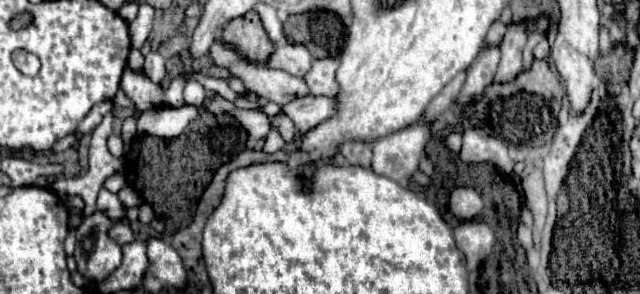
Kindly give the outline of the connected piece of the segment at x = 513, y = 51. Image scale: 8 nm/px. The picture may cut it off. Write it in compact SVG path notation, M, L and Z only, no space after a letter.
M527 23L507 27L507 33L501 41L501 61L495 73L495 83L509 83L521 73L521 51L527 43Z

